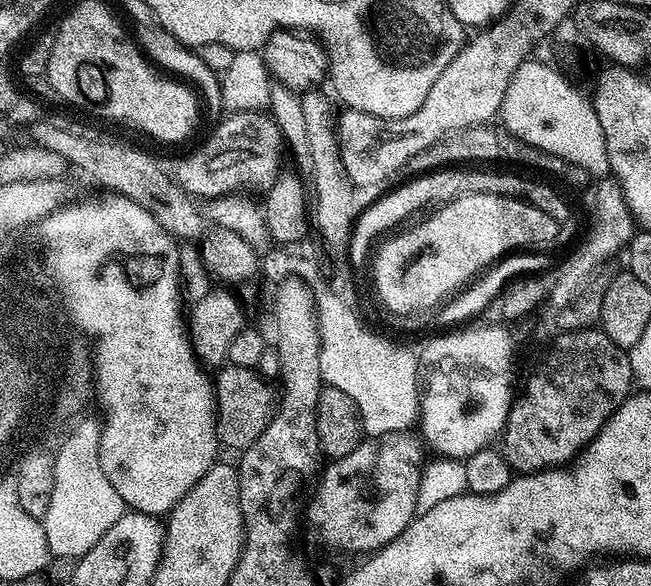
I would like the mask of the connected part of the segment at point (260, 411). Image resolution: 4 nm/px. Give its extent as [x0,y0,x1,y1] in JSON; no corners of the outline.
[214,363,274,450]

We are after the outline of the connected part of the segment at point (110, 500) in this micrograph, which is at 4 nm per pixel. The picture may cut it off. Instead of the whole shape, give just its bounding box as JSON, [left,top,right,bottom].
[42,423,126,562]

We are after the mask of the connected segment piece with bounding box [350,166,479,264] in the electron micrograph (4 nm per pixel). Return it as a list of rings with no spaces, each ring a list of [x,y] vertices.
[[[447,166],[426,172],[423,175],[416,175],[411,179],[405,180],[399,186],[385,193],[379,200],[369,205],[369,207],[357,217],[355,227],[352,229],[350,251],[352,250],[353,262],[356,264],[362,263],[364,255],[368,252],[368,247],[370,247],[372,243],[375,245],[381,237],[391,233],[393,229],[400,226],[395,226],[395,224],[402,223],[407,216],[412,216],[415,212],[420,211],[420,213],[423,213],[433,206],[447,204],[449,200],[454,200],[458,196],[478,194],[479,190],[476,189],[477,182],[475,181],[475,176],[473,176],[471,172],[465,171],[464,173],[462,169],[464,168],[460,166]]]

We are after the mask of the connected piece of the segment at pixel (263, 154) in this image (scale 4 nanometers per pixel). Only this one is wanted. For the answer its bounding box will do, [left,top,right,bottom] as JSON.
[165,110,285,200]

